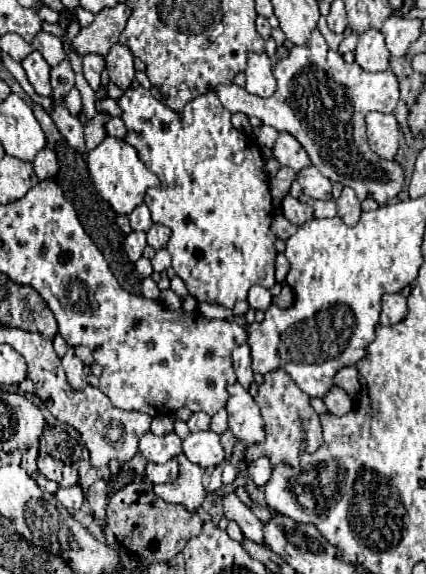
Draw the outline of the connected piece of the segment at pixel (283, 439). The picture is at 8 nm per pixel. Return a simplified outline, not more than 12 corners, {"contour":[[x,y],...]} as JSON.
{"contour":[[283,369],[265,375],[255,403],[267,439],[245,447],[299,465],[323,443],[319,415]]}

